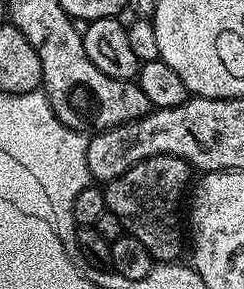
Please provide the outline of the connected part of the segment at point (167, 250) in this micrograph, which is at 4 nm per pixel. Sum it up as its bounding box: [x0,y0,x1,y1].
[104,152,191,263]

